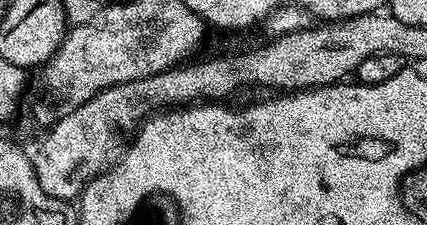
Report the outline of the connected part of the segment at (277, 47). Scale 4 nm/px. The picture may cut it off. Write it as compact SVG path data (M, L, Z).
M335 21L280 35L277 39L269 39L265 43L255 51L245 51L242 55L235 55L231 59L207 59L203 63L189 61L168 67L166 71L160 71L151 77L108 87L95 93L95 97L83 101L83 105L79 105L74 111L52 124L46 130L49 132L42 137L41 144L35 149L32 148L33 169L43 193L56 199L76 200L87 183L90 183L96 175L104 175L120 160L123 145L130 142L131 136L142 120L162 109L192 105L198 101L225 101L232 91L237 91L240 87L277 87L273 89L281 93L307 87L326 87L329 83L348 80L354 74L353 70L345 69L345 63L335 63Z

